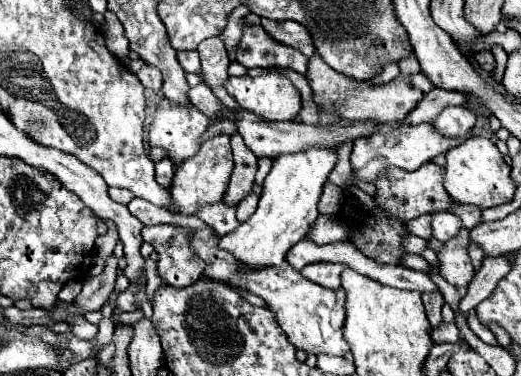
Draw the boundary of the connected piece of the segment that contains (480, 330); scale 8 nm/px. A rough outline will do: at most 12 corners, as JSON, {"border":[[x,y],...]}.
{"border":[[471,311],[471,331],[489,345],[498,345],[495,335]]}

